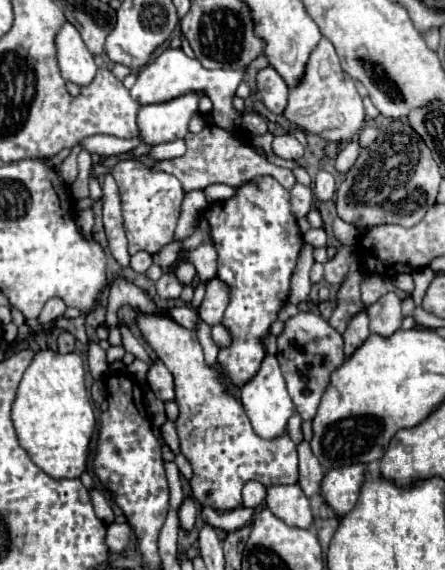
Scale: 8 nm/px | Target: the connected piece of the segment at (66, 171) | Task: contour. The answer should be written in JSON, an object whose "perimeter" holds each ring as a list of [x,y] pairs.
{"perimeter":[[[80,143],[78,145],[74,145],[72,147],[72,153],[70,153],[70,157],[68,159],[64,159],[62,161],[62,165],[58,167],[58,173],[60,173],[60,177],[70,185],[74,179],[76,179],[76,175],[78,175],[78,167],[76,167],[76,155],[80,153]]]}

